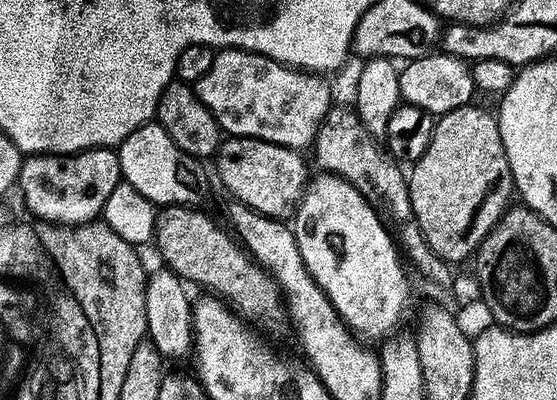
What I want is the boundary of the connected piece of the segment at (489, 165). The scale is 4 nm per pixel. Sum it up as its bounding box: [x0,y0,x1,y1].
[408,107,517,266]

